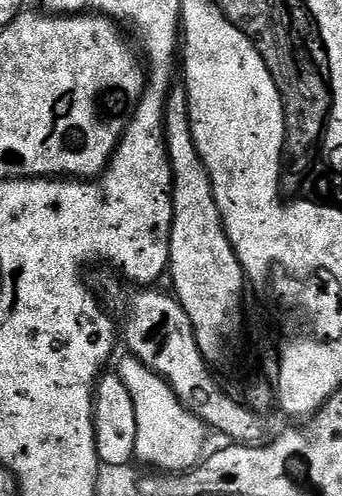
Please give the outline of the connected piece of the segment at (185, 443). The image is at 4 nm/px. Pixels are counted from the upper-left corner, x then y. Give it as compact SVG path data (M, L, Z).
M125 355L121 361L119 376L127 391L131 391L131 403L135 403L136 460L154 465L157 471L189 471L202 460L207 426L195 414L181 405L172 387L159 374L153 373L137 358Z

